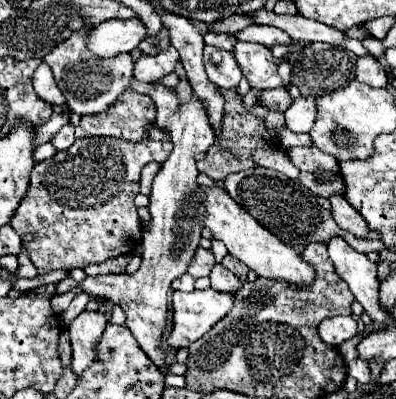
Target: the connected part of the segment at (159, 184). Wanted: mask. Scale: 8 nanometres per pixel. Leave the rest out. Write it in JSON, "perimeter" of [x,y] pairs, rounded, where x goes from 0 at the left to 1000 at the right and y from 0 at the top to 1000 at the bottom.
{"perimeter":[[[333,201],[326,223],[359,236],[374,236],[394,271],[399,271],[399,321],[424,336],[434,356],[434,381],[409,411],[404,431],[394,436],[384,456],[384,486],[379,486],[379,571],[359,591],[359,662],[338,687],[313,692],[217,692],[207,712],[192,712],[177,692],[167,702],[152,702],[141,712],[141,732],[162,737],[192,717],[202,717],[217,737],[232,742],[263,742],[268,752],[283,752],[288,762],[308,767],[318,782],[318,822],[338,837],[348,852],[348,867],[374,887],[374,897],[394,917],[414,917],[414,887],[404,877],[404,842],[419,812],[419,777],[424,777],[424,732],[434,717],[434,702],[475,682],[475,667],[490,652],[490,637],[505,617],[505,581],[515,571],[520,551],[520,481],[500,461],[500,426],[495,426],[495,386],[520,381],[530,361],[540,356],[540,326],[530,316],[530,296],[520,286],[520,261],[485,236],[475,256],[455,256],[449,231],[419,211],[371,211]]]}

